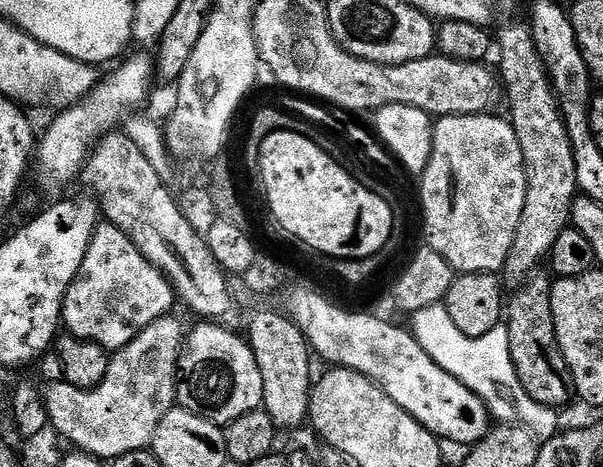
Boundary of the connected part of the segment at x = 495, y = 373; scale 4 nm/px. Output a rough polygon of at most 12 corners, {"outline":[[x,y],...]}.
{"outline":[[444,304],[412,314],[419,347],[488,409],[538,439],[558,410],[535,403],[511,359],[509,326],[468,337]]}

